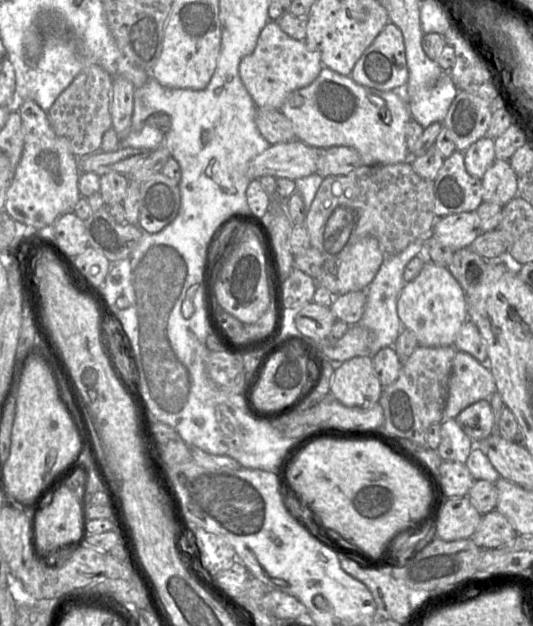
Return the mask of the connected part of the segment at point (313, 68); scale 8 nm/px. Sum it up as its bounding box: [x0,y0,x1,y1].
[239,20,323,110]

